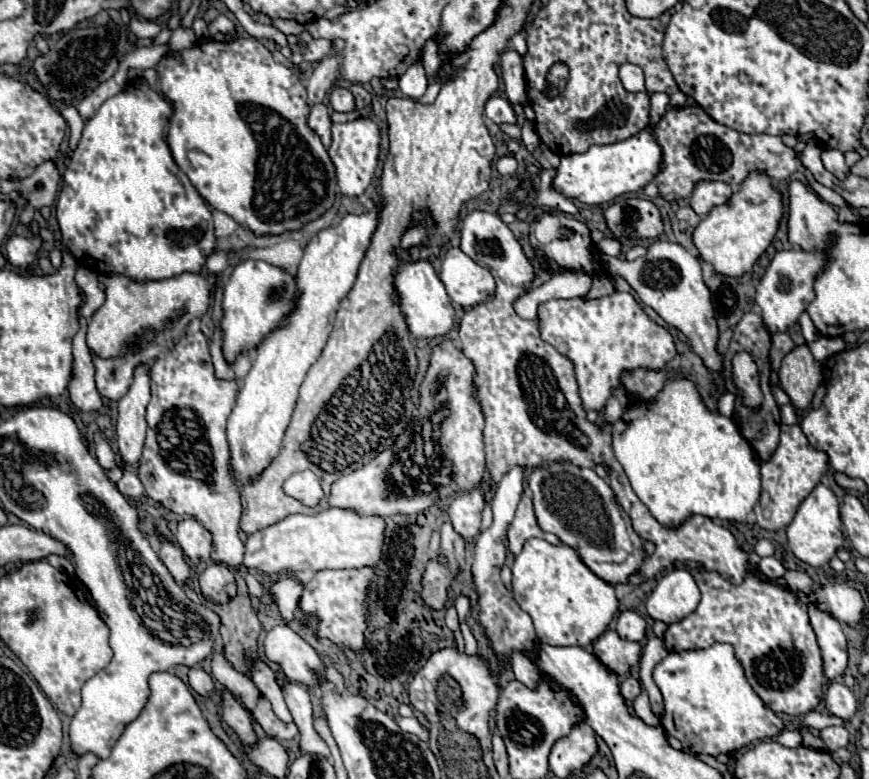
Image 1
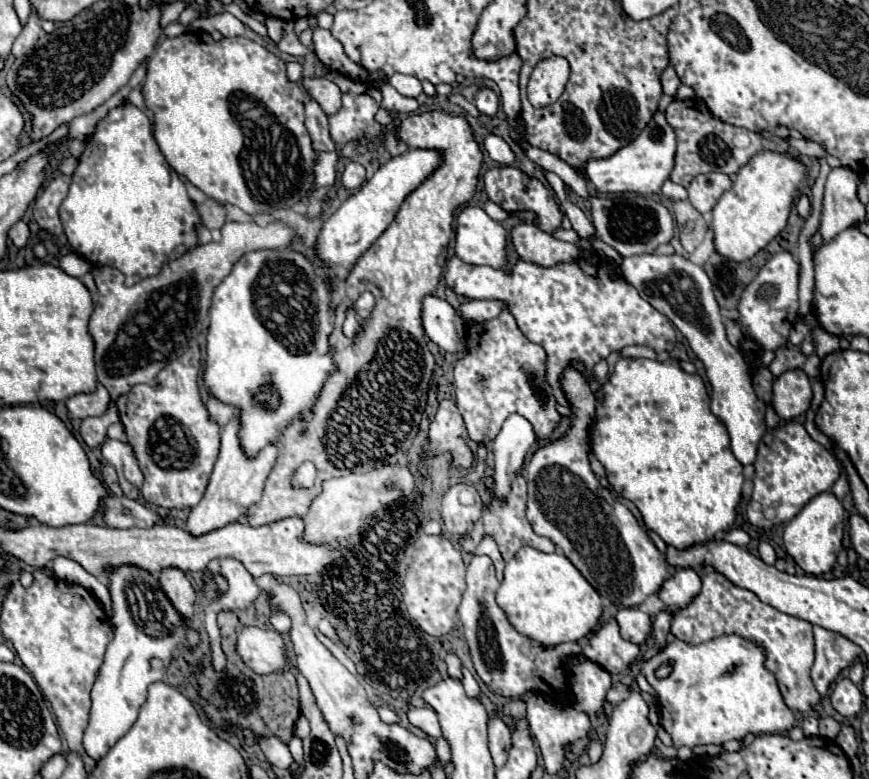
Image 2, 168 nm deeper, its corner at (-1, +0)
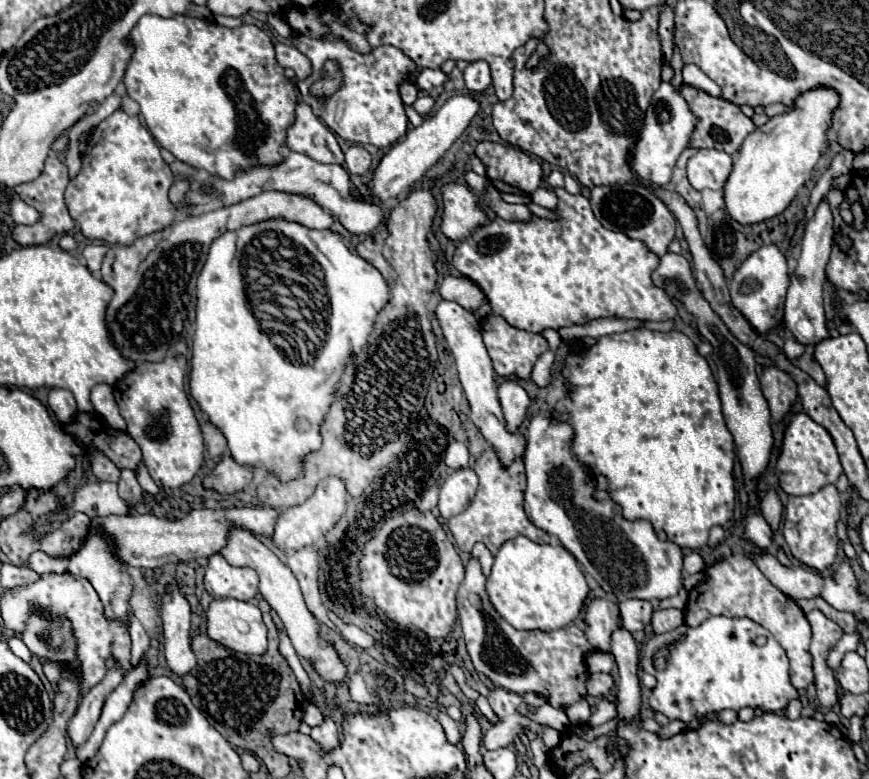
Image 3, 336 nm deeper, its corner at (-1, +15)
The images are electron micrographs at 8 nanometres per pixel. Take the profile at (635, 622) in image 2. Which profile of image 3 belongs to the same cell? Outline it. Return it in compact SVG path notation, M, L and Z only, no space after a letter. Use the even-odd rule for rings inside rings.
M623 600L619 602L619 612L623 626L635 634L637 630L643 630L651 622L653 604L647 600Z

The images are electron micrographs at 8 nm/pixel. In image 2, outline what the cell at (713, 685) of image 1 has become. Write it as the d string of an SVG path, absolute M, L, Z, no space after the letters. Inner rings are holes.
M723 635L707 643L687 645L679 639L669 643L653 659L641 665L641 673L647 677L649 685L655 689L661 705L661 727L671 735L673 747L695 747L695 745L723 745L731 739L743 739L745 735L763 735L763 733L787 733L795 725L793 711L783 703L775 677L765 669L765 651L739 637ZM661 665L669 665L671 673L663 679L655 675Z

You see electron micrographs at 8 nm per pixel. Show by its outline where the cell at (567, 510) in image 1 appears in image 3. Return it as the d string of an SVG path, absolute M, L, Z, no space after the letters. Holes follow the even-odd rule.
M541 410L529 422L525 452L525 512L541 530L555 534L561 544L581 562L599 586L615 600L665 600L683 588L683 552L677 544L661 542L647 520L629 522L621 516L621 508L611 500L593 500L595 480L585 468L575 464L567 444L571 444L571 428L555 424L547 410Z

